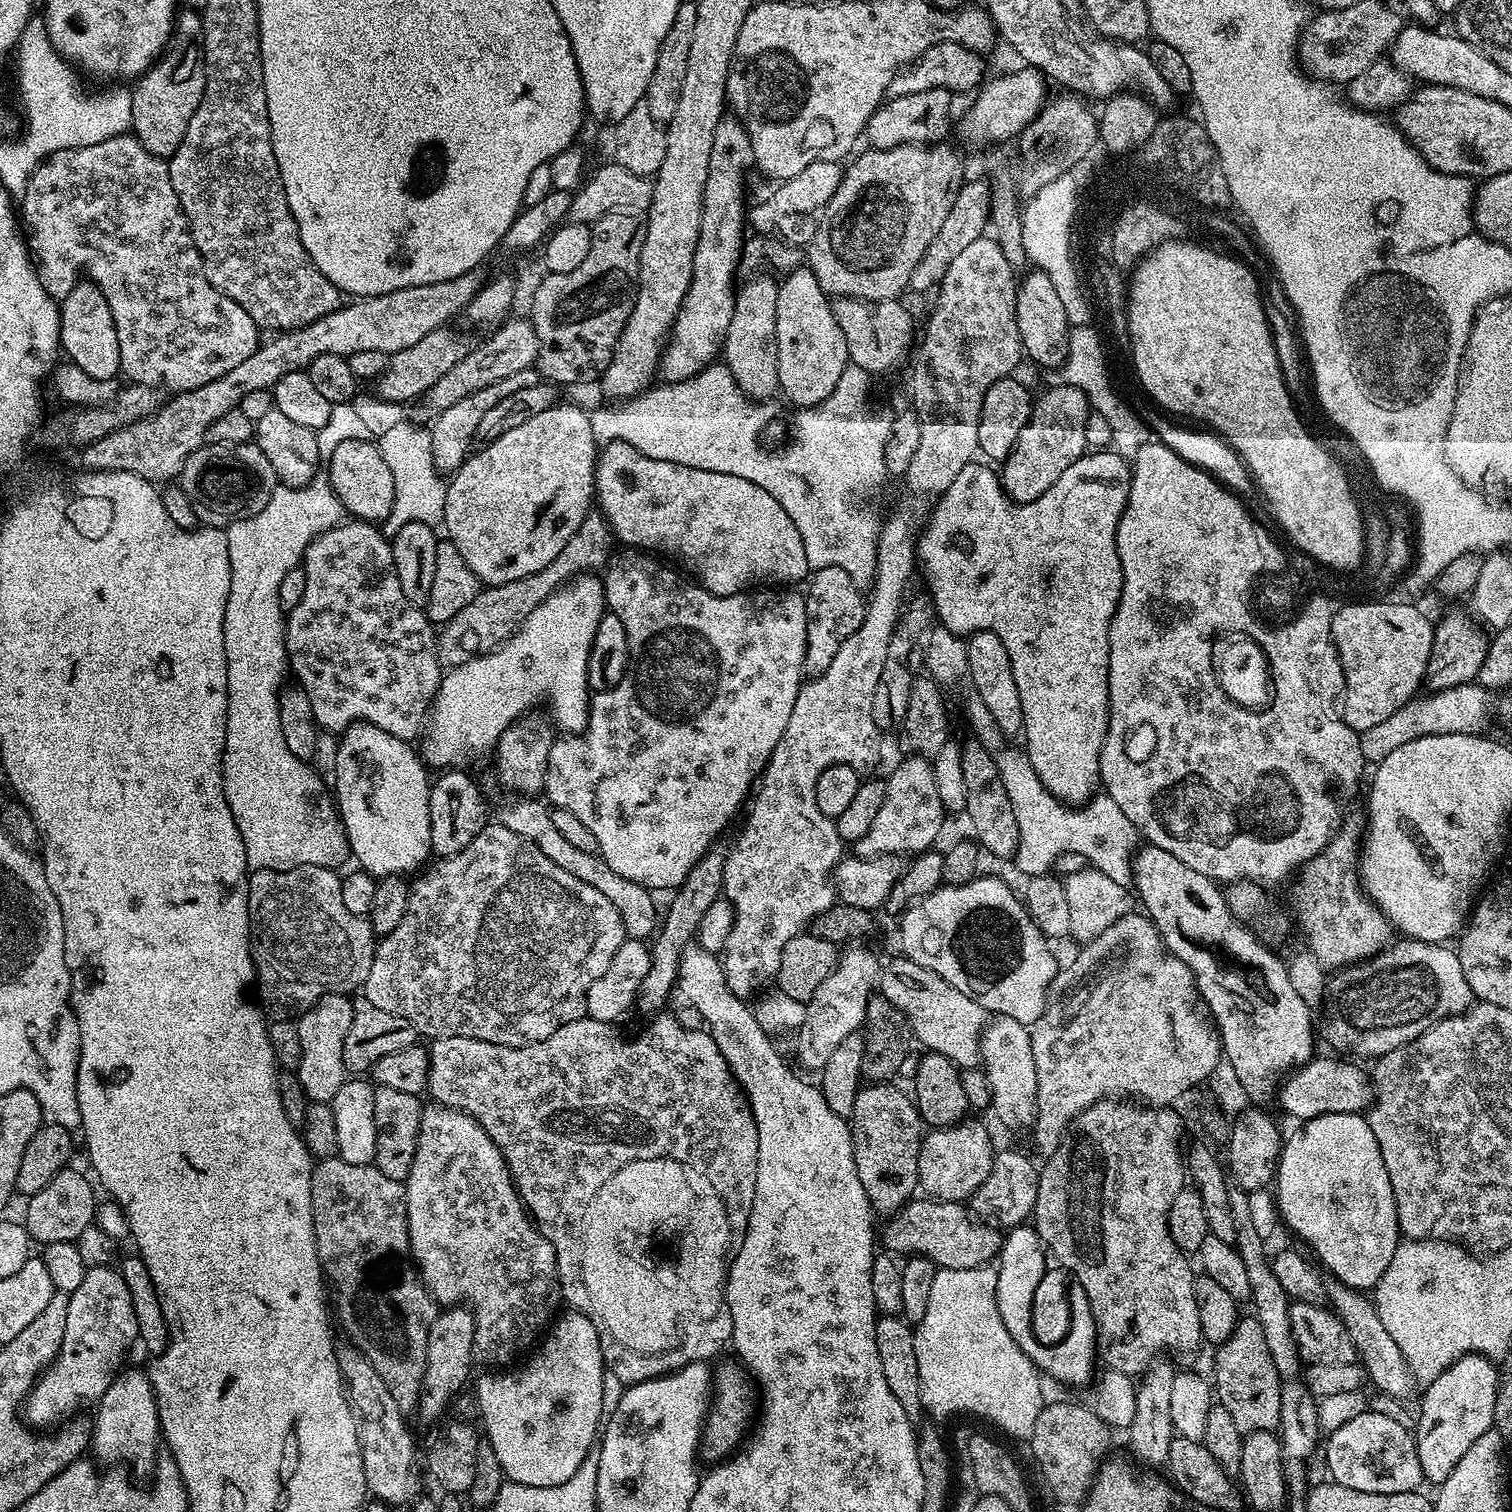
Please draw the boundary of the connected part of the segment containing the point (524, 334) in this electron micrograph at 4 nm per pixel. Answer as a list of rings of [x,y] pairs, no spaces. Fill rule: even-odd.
[[[508,318],[496,330],[485,344],[480,344],[477,348],[476,345],[469,347],[466,358],[450,366],[450,370],[446,370],[446,374],[442,374],[442,378],[438,378],[438,382],[434,382],[434,386],[430,386],[428,392],[424,393],[422,403],[432,414],[439,414],[442,410],[454,406],[454,402],[462,402],[462,398],[474,394],[474,390],[483,390],[485,386],[490,386],[494,382],[502,382],[502,378],[510,378],[510,374],[518,374],[537,361],[540,343],[532,329],[531,319]]]

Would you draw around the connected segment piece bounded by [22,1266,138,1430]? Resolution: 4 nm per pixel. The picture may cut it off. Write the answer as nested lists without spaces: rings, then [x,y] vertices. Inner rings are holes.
[[[115,1267],[89,1268],[86,1278],[82,1278],[82,1286],[74,1290],[68,1297],[68,1309],[66,1310],[66,1334],[62,1334],[62,1346],[56,1355],[53,1370],[45,1370],[40,1373],[39,1380],[32,1385],[28,1399],[22,1405],[22,1416],[33,1429],[44,1430],[49,1426],[59,1425],[67,1421],[70,1412],[79,1404],[87,1400],[98,1402],[102,1394],[116,1379],[121,1371],[120,1363],[128,1352],[128,1347],[137,1343],[138,1322],[135,1321],[134,1306],[131,1305],[130,1290],[126,1288],[126,1282]]]

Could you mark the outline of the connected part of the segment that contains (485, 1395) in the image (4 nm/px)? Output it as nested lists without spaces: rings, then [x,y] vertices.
[[[566,1312],[565,1316],[555,1317],[538,1347],[527,1357],[528,1365],[521,1372],[492,1370],[489,1376],[482,1377],[476,1384],[476,1408],[484,1423],[487,1447],[488,1444],[492,1447],[501,1470],[508,1475],[505,1477],[514,1484],[558,1486],[566,1482],[570,1474],[582,1466],[598,1440],[598,1429],[605,1415],[602,1410],[602,1382],[606,1371],[598,1332],[583,1312]]]

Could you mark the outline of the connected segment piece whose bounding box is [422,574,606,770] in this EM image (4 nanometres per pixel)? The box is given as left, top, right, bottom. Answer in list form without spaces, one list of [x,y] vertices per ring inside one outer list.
[[[580,574],[575,578],[569,579],[560,585],[556,591],[552,592],[546,599],[534,609],[529,616],[521,622],[519,629],[503,644],[499,644],[492,652],[485,652],[483,656],[475,656],[473,660],[467,660],[465,664],[459,664],[456,668],[448,668],[443,673],[440,689],[437,690],[436,696],[430,705],[430,723],[427,725],[426,731],[423,733],[424,752],[422,748],[422,760],[425,765],[431,766],[436,770],[460,770],[471,760],[479,758],[483,752],[491,753],[495,749],[496,743],[500,741],[500,736],[512,724],[521,719],[531,710],[535,704],[540,704],[543,700],[548,700],[548,708],[552,711],[551,723],[555,725],[561,733],[564,734],[580,734],[588,725],[588,705],[590,703],[590,689],[588,686],[588,655],[590,654],[590,646],[594,642],[594,630],[598,630],[598,622],[604,617],[606,605],[604,603],[604,581],[596,574]]]

